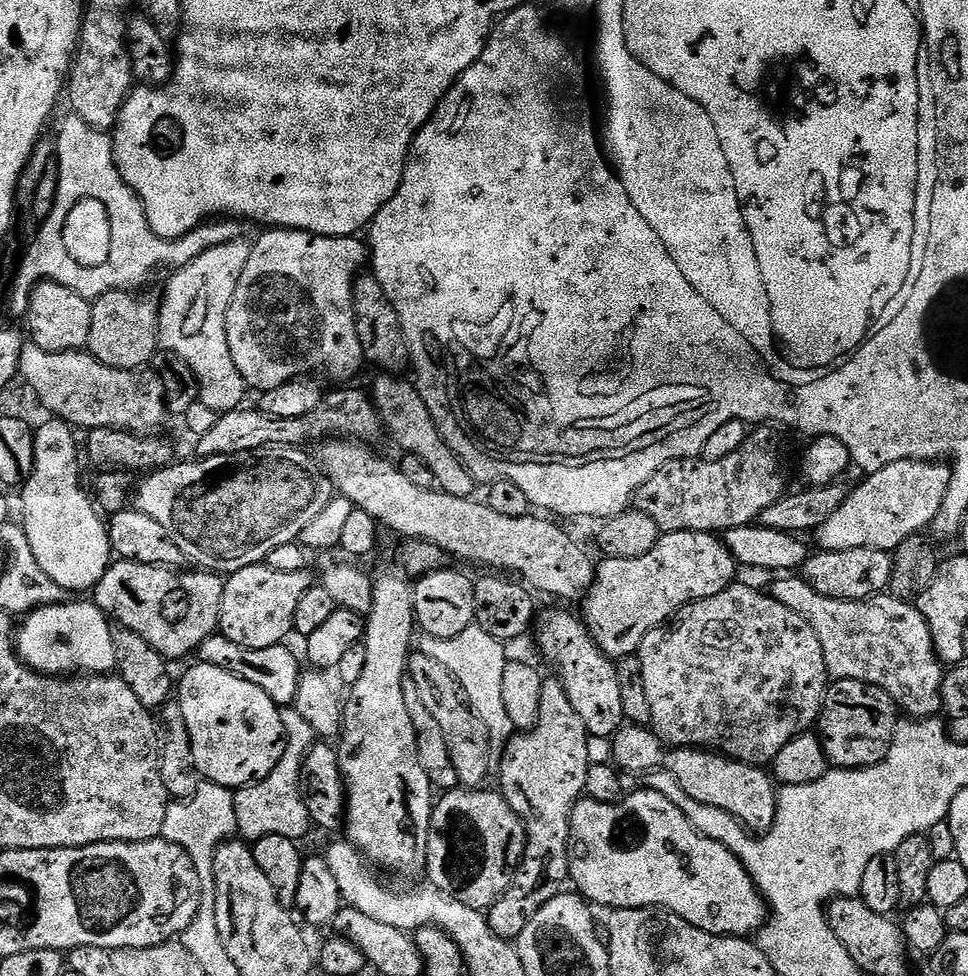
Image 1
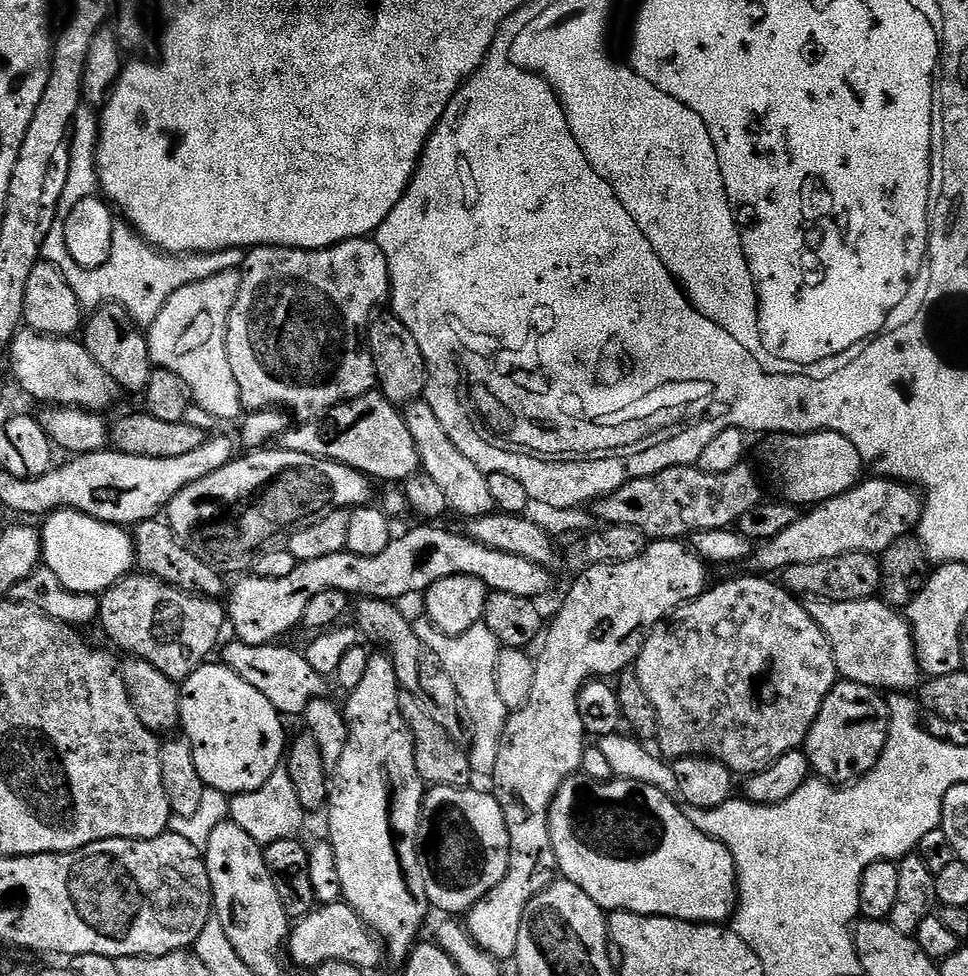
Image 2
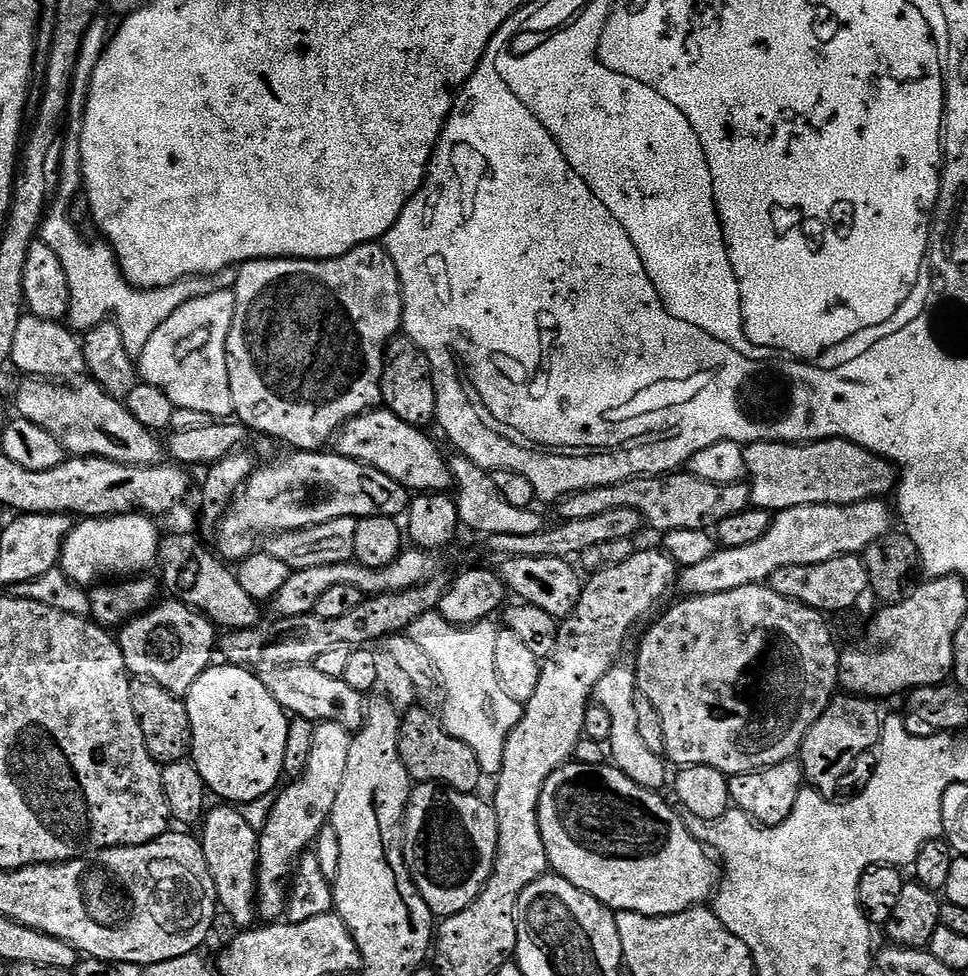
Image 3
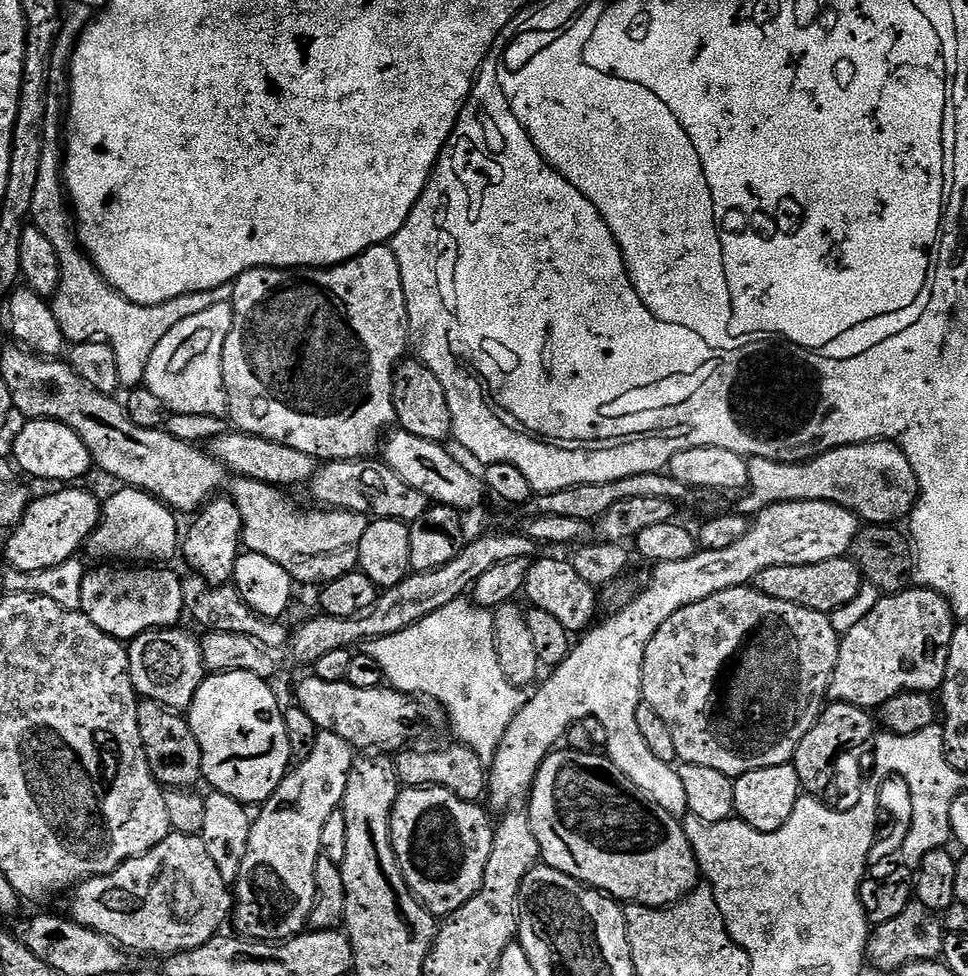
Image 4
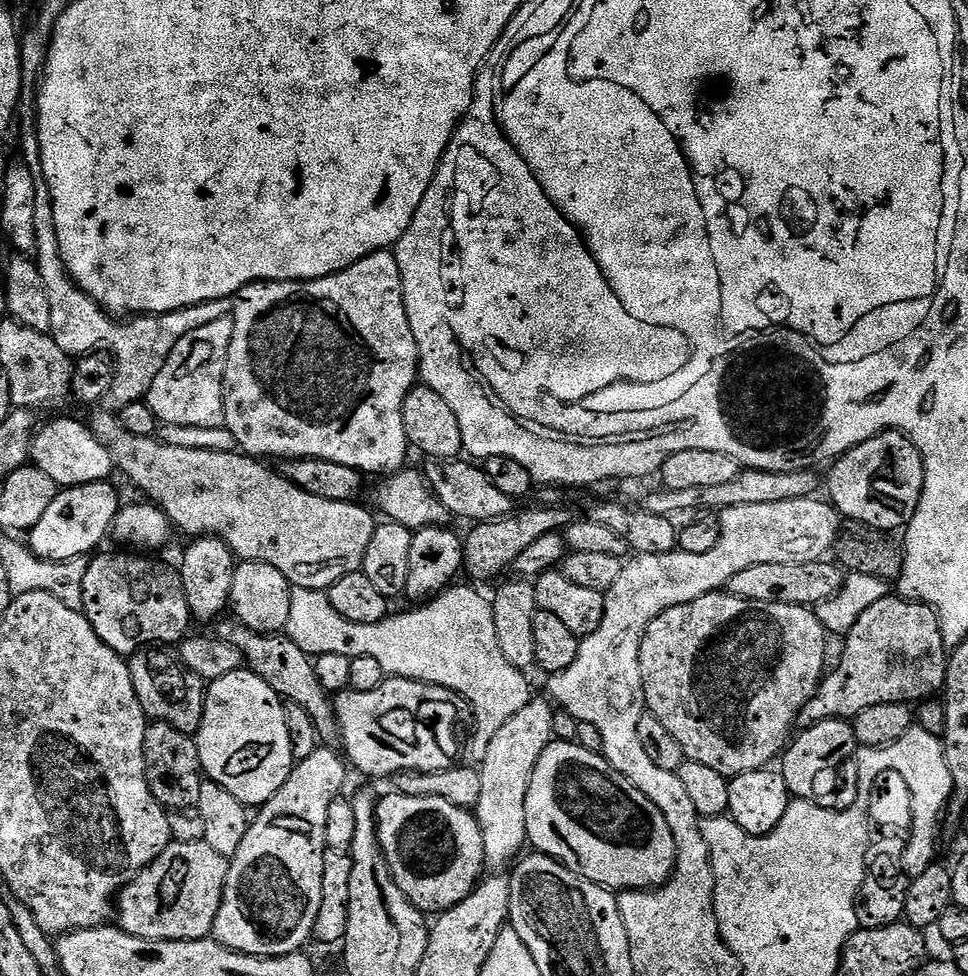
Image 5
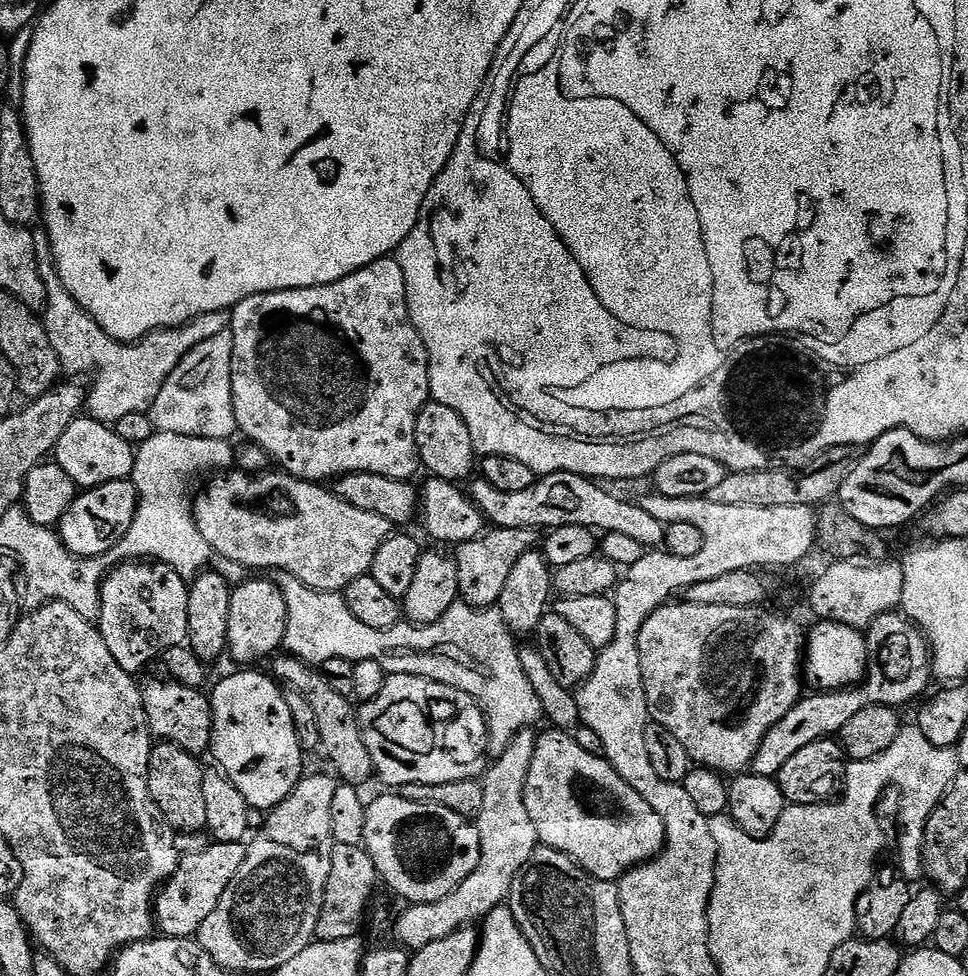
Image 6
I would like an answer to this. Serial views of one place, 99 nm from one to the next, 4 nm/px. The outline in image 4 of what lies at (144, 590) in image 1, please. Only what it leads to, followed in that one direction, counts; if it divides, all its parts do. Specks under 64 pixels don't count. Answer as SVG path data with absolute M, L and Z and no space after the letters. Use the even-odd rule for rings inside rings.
M175 626L144 632L127 645L128 661L137 697L153 700L173 710L187 710L194 702L194 694L198 694L198 686L204 680L206 669L199 639L179 630Z

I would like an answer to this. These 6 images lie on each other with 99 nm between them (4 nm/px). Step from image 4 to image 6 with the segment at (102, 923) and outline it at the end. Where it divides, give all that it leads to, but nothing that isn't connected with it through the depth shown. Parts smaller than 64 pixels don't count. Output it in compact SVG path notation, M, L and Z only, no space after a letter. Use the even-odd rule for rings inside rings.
M215 842L209 843L208 848L201 852L181 855L180 865L173 872L171 869L166 883L154 897L154 920L159 931L165 937L195 937L202 922L214 914L214 906L218 906L218 898L222 898L226 886L230 886L230 878L238 870L241 855L240 844Z

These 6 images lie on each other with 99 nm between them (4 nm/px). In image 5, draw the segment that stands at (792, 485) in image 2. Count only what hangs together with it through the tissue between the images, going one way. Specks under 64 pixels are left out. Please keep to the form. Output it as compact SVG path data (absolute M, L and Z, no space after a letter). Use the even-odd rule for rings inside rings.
M879 432L874 438L870 438L858 446L854 446L845 456L839 457L839 459L831 465L831 468L832 473L826 476L826 492L828 488L826 496L832 507L840 513L845 521L865 524L871 528L876 528L880 532L892 534L895 533L895 528L897 528L897 530L903 529L914 518L914 510L918 510L918 502L924 497L924 463L918 454L918 450L904 437L903 432Z

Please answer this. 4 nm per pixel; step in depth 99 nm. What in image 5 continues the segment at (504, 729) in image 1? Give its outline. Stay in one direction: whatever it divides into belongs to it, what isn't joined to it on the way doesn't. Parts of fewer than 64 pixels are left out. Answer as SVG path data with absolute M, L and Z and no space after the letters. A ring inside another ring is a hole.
M449 586L440 593L439 596L429 599L423 606L416 606L413 612L400 612L397 614L389 614L382 622L374 622L370 626L362 626L358 622L346 622L346 618L342 618L342 614L338 614L338 610L334 610L334 606L330 606L330 598L327 591L317 590L315 588L296 588L292 594L292 605L290 606L290 618L288 619L288 627L286 634L307 656L313 658L322 654L342 654L343 656L365 656L366 658L374 658L382 666L385 674L392 678L402 680L421 680L423 684L437 684L446 690L456 692L461 698L468 702L470 716L476 719L476 737L472 740L472 756L473 761L479 762L486 758L486 749L490 747L490 738L494 738L494 734L498 734L498 730L502 730L502 726L506 726L506 722L510 722L510 718L514 714L518 714L518 710L522 710L522 706L531 704L534 699L534 693L528 689L528 680L521 669L510 666L506 662L506 657L502 654L502 646L498 646L498 630L494 630L494 614L492 613L491 599L480 592L475 592L472 588L456 588L457 586Z

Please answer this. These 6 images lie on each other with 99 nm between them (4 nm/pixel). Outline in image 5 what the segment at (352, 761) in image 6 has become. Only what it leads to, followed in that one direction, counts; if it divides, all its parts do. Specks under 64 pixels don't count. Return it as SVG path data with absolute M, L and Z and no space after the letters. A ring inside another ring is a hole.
M235 618L221 619L216 626L217 628L214 628L216 637L236 647L251 672L258 674L258 678L269 684L287 703L302 706L302 710L310 714L310 722L314 722L314 730L318 730L323 747L335 750L341 747L336 706L333 697L322 686L318 674L314 674L313 657L307 656L287 634L255 632Z

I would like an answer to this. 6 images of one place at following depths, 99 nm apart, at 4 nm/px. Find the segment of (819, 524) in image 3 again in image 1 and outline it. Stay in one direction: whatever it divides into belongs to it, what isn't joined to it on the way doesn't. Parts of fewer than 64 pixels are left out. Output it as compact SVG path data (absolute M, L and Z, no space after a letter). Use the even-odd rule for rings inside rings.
M903 460L865 475L863 479L857 488L849 491L846 502L834 510L834 515L816 529L814 539L823 551L873 548L895 552L906 538L921 535L927 524L928 527L935 525L952 481L952 470L947 463L935 460Z

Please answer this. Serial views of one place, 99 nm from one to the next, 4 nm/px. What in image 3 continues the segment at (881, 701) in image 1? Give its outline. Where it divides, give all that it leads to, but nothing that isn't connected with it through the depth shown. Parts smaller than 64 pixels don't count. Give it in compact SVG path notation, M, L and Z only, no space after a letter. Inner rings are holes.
M837 694L828 708L810 726L806 738L800 744L798 759L804 768L805 783L827 800L835 799L840 780L852 768L852 763L863 752L877 747L882 735L882 715L876 709L877 701L866 696Z

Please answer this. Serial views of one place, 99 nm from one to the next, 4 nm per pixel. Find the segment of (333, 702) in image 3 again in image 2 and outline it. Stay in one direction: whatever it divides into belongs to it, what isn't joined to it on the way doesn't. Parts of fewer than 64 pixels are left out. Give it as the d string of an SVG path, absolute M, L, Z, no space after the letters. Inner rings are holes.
M233 639L231 643L223 645L223 648L225 647L223 663L232 668L234 674L238 674L238 678L250 682L254 690L266 694L266 698L270 698L270 702L285 717L296 715L299 717L306 712L308 704L313 699L325 695L325 677L317 674L310 666L310 662L306 662L303 651L295 652L292 648L280 648L279 643L250 646L237 639Z

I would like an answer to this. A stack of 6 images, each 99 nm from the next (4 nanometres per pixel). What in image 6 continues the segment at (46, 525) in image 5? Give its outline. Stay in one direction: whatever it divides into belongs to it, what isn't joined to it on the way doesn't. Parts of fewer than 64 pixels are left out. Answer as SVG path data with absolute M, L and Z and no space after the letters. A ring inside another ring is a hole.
M131 479L106 482L97 488L81 491L76 501L60 519L58 535L61 542L77 558L104 556L122 539L136 517L138 488Z

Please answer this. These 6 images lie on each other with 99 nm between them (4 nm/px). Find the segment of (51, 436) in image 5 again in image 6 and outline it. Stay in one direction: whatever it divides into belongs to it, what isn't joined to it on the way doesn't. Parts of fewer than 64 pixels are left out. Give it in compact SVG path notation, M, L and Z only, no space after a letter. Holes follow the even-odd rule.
M84 414L70 422L62 438L58 438L54 449L54 463L70 476L77 489L87 490L106 482L129 479L137 467L138 452L133 445L118 438L115 427Z

